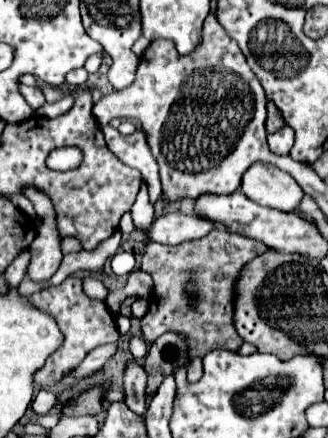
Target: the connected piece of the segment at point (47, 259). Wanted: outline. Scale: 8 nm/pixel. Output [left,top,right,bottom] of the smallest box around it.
[23,186,63,280]

